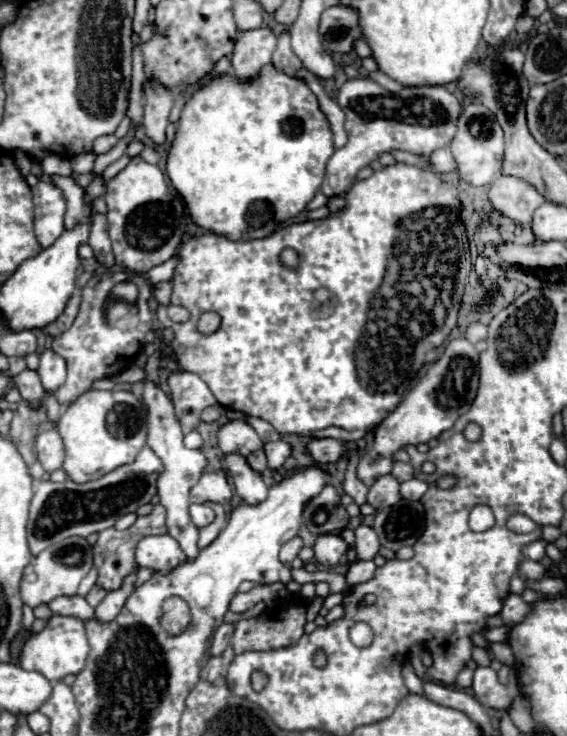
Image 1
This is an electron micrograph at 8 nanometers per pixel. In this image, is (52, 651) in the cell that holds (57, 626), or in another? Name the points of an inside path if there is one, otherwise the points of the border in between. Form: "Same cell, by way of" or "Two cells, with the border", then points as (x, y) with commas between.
Same cell, by way of (57, 639)

